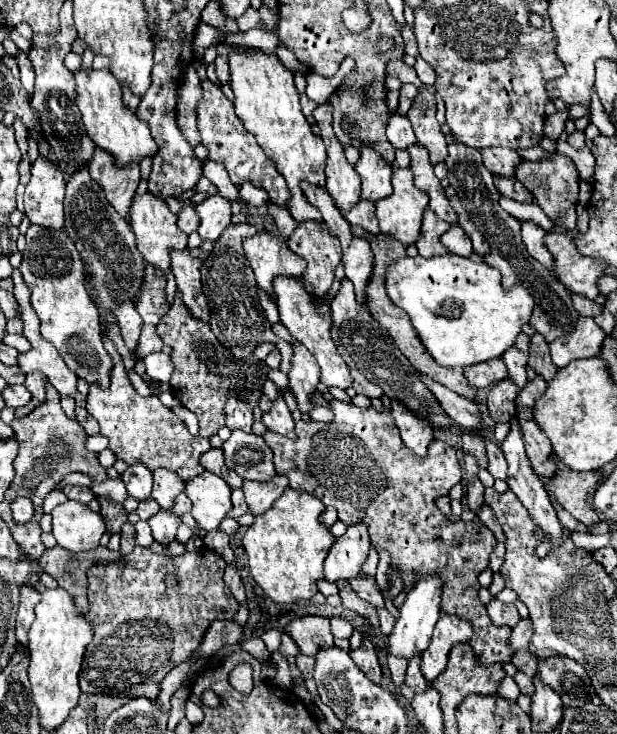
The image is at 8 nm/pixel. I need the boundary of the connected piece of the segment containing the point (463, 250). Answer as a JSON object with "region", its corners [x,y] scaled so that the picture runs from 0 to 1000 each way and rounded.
{"region":[[[736,307],[729,315],[723,315],[713,326],[716,326],[716,334],[720,334],[729,345],[752,347],[752,350],[762,350],[762,347],[765,347],[762,323],[755,323],[755,317],[752,317],[742,307]]]}

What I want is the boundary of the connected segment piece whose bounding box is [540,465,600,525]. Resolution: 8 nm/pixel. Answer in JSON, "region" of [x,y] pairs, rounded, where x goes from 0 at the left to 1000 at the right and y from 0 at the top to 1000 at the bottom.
{"region":[[[908,634],[895,650],[875,650],[888,674],[895,674],[911,693],[930,702],[943,715],[969,713],[969,699],[956,688],[956,666],[963,669],[972,644],[940,644]]]}

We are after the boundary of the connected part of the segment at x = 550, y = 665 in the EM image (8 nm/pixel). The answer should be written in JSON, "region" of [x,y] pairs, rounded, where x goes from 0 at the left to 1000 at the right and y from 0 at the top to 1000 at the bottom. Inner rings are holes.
{"region":[[[888,895],[872,901],[872,917],[908,950],[917,963],[943,963],[963,944],[959,931],[950,928],[947,911],[917,895]]]}

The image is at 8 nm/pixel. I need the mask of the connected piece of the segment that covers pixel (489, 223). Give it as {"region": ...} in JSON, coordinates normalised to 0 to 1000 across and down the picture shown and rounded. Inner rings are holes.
{"region":[[[733,195],[720,222],[726,228],[723,241],[726,241],[729,252],[739,257],[739,266],[746,268],[752,285],[762,290],[765,304],[775,309],[775,315],[781,317],[781,323],[794,334],[794,345],[784,347],[784,356],[794,364],[804,364],[814,372],[817,391],[827,391],[827,388],[833,391],[843,383],[843,377],[849,377],[853,394],[869,407],[869,416],[875,421],[862,424],[859,443],[888,467],[895,467],[898,462],[924,454],[924,448],[930,448],[930,443],[937,437],[937,426],[927,418],[927,407],[924,407],[927,399],[891,372],[891,366],[885,366],[875,356],[869,356],[853,342],[853,334],[846,331],[846,323],[843,323],[843,301],[810,282],[810,263],[797,249],[797,236],[781,225],[778,206],[775,206],[775,217],[765,217],[765,203],[762,200]],[[752,206],[755,206],[755,214],[762,214],[762,217],[752,217]]]}

